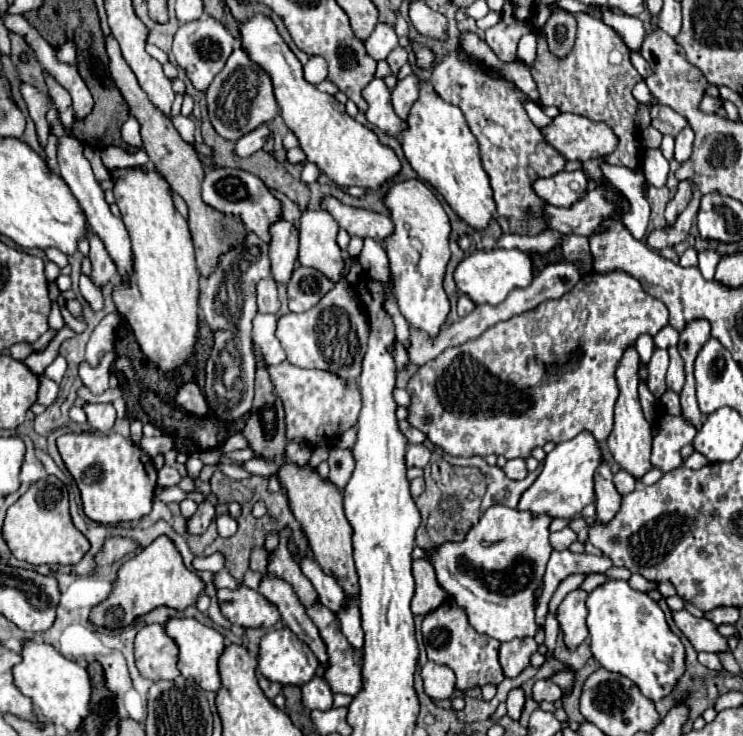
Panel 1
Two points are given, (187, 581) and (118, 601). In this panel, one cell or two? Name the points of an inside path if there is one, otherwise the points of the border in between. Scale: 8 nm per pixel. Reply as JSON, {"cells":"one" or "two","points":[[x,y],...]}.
{"cells":"one","points":[[132,587]]}

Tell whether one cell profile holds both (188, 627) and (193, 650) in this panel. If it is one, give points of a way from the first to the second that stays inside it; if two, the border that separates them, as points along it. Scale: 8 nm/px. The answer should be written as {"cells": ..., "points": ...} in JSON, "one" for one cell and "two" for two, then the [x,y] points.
{"cells":"one","points":[[190,639]]}

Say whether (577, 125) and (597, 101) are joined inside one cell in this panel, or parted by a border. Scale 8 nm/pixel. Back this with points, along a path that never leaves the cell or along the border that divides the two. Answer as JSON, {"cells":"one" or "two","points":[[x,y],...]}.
{"cells":"two","points":[[562,113],[585,116],[585,118],[595,122],[604,122],[612,128],[612,131],[618,136],[618,146],[612,154],[604,157]]}

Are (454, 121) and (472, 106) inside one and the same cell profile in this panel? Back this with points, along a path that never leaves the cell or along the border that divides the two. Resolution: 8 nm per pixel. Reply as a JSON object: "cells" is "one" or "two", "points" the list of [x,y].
{"cells":"two","points":[[430,82],[435,92],[445,102],[458,106],[463,111],[465,120],[479,143],[482,165],[485,172],[489,175],[492,192]]}

